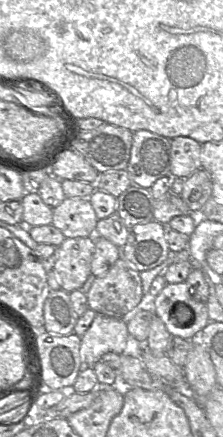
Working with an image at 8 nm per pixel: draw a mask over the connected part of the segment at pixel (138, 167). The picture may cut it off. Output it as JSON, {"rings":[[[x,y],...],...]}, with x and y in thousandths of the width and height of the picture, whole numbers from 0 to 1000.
{"rings":[[[596,302],[583,364],[565,384],[592,423],[673,432],[717,407],[762,400],[767,320],[673,302]]]}

